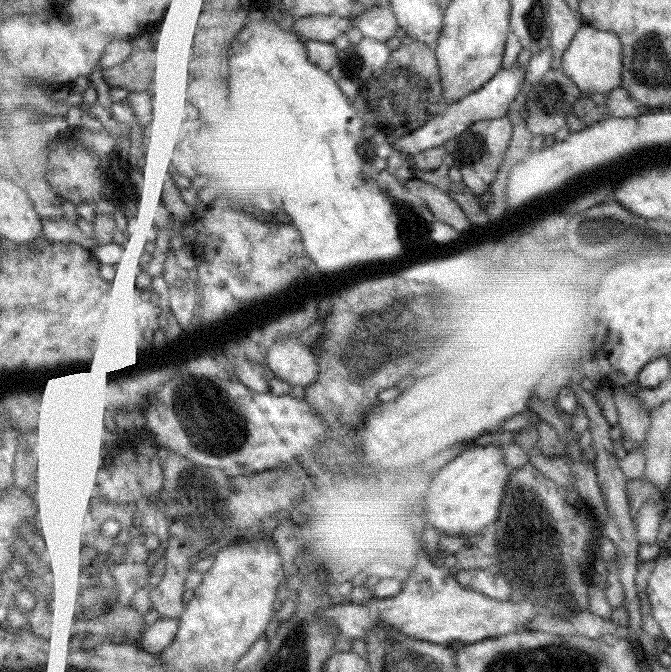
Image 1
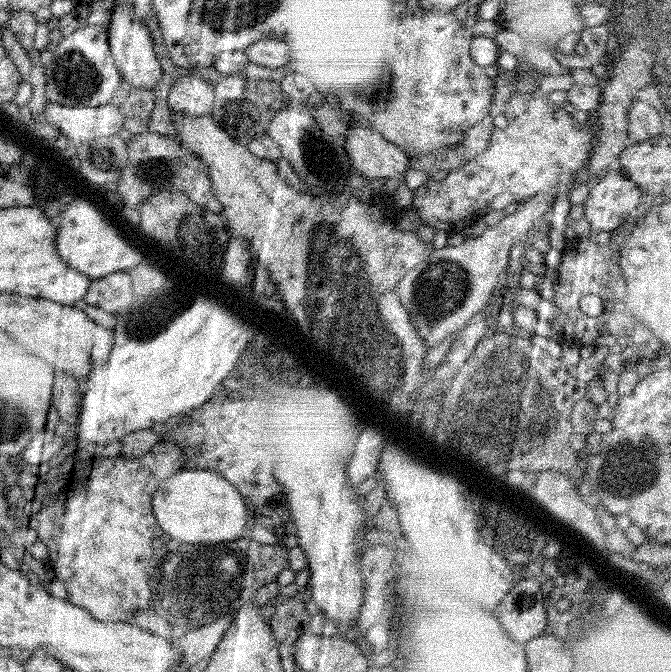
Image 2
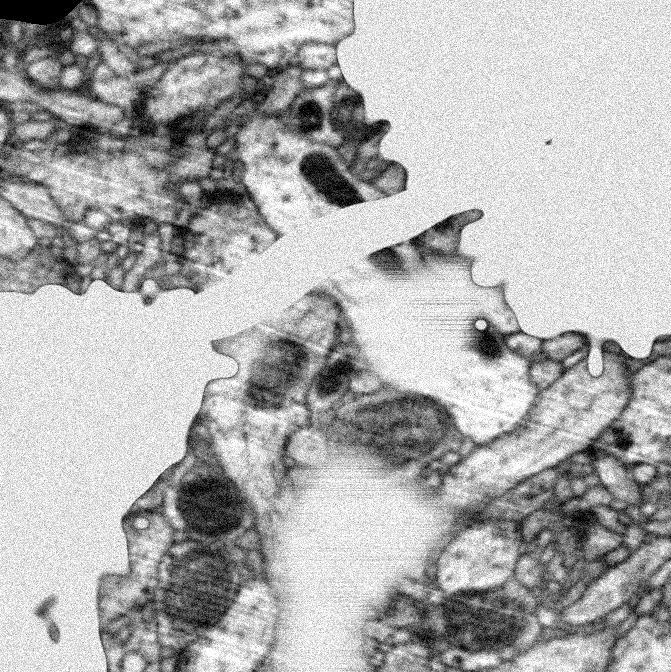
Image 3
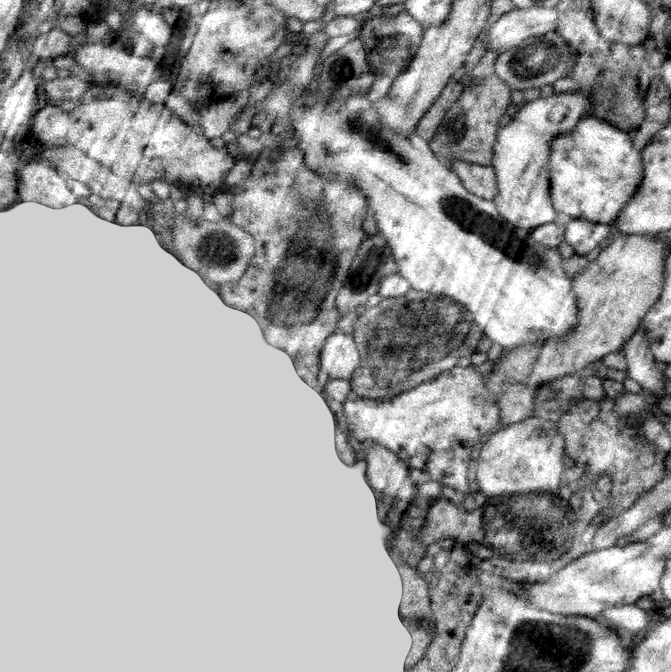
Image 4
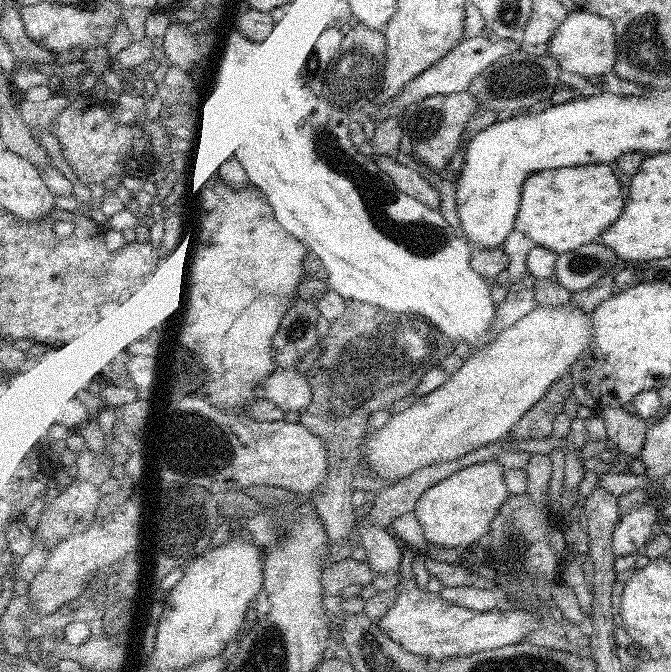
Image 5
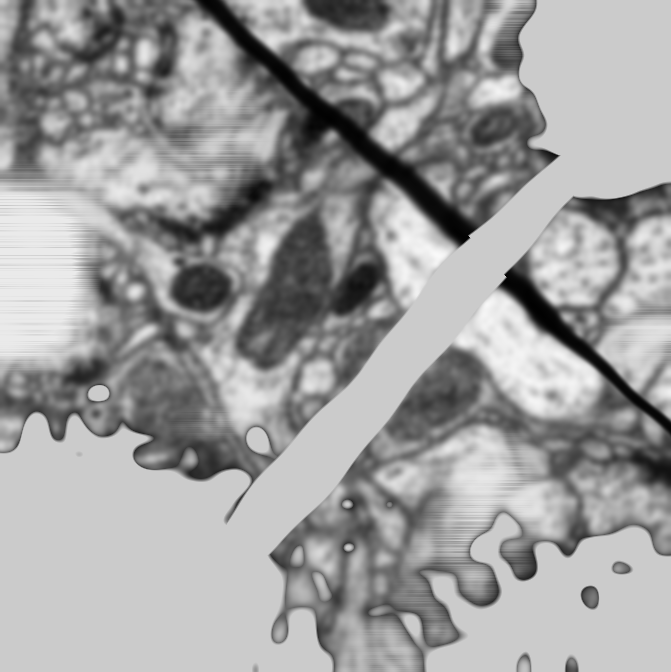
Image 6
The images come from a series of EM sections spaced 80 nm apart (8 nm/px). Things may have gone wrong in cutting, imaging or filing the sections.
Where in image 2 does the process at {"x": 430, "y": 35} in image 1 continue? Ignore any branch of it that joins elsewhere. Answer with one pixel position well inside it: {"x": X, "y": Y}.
{"x": 188, "y": 94}

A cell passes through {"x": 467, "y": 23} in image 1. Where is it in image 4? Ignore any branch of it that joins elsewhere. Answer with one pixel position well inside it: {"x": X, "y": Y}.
{"x": 445, "y": 50}

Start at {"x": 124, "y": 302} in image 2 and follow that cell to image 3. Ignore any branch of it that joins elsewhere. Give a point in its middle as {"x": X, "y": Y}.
{"x": 559, "y": 344}

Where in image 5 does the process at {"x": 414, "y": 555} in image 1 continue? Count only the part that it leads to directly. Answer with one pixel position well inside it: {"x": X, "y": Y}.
{"x": 385, "y": 558}

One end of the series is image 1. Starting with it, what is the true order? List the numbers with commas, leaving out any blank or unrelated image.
1, 5, 3, 4, 6, 2

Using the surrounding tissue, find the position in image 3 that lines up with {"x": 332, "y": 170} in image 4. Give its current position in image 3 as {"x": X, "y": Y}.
{"x": 288, "y": 215}

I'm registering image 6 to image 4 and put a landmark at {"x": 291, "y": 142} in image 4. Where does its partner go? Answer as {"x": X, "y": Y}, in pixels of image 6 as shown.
{"x": 275, "y": 175}

